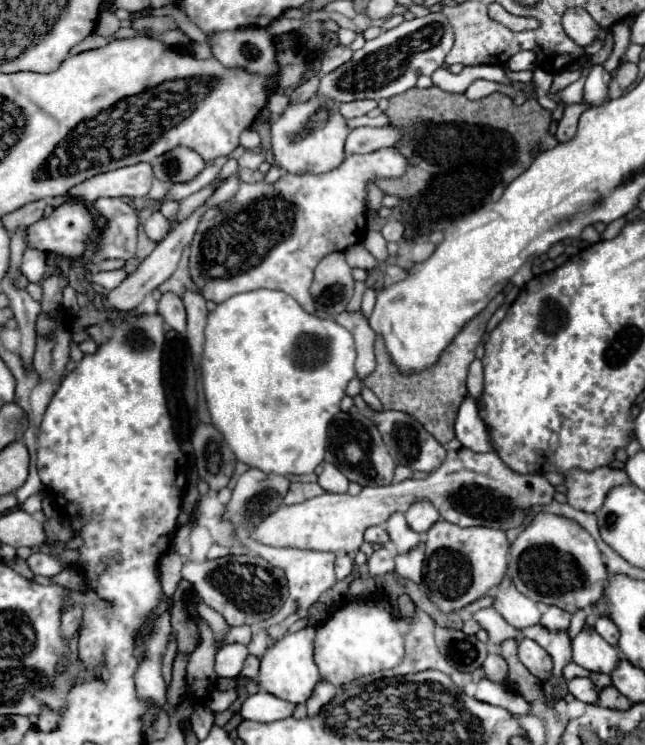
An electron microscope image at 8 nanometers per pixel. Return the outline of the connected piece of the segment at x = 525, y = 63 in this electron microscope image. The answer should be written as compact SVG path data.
M519 52L515 54L509 62L507 62L507 68L511 72L519 72L519 70L535 70L535 54L533 52Z

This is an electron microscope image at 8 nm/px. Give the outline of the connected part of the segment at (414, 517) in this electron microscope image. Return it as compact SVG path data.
M423 500L423 502L415 502L415 504L407 510L405 518L407 518L407 524L409 524L415 532L427 532L441 516L439 516L439 512L433 508L431 502Z

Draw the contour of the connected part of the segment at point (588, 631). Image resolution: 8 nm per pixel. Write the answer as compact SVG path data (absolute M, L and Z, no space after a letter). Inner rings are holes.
M585 626L571 642L571 646L573 646L573 662L589 672L611 674L615 666L619 666L621 660L619 650L607 644L593 628Z

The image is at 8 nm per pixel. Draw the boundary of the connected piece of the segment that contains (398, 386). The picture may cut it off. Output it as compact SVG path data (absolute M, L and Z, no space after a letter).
M497 294L483 312L479 312L475 318L471 318L463 326L463 330L459 330L459 334L451 340L451 346L447 346L447 350L443 350L443 354L439 356L439 362L435 362L435 366L429 366L427 370L421 370L415 374L403 374L391 362L391 358L387 358L387 348L383 346L383 338L377 336L377 340L375 340L377 368L363 384L369 386L377 394L377 398L383 404L383 410L399 410L399 412L409 414L411 418L421 422L423 428L441 444L453 440L455 438L453 424L457 418L457 410L459 410L463 396L467 394L465 380L467 380L469 364L475 360L475 348L485 334L485 326L489 322L489 318L503 304L503 300L505 300L503 294Z

